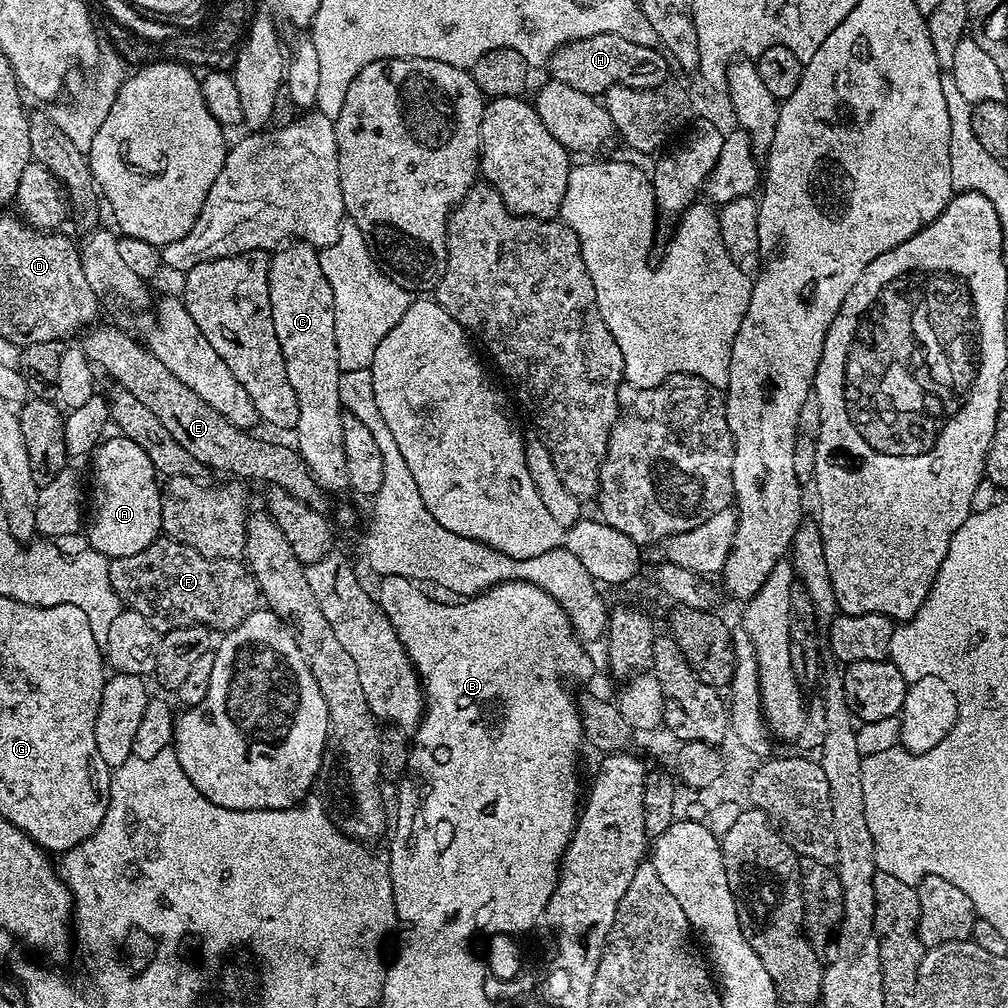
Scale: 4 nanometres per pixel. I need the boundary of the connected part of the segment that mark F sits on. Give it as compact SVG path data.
M165 535L146 546L146 550L138 550L138 554L109 559L108 569L110 586L118 594L121 605L142 614L162 634L175 628L197 626L220 634L229 632L250 618L262 600L247 563L203 556Z

